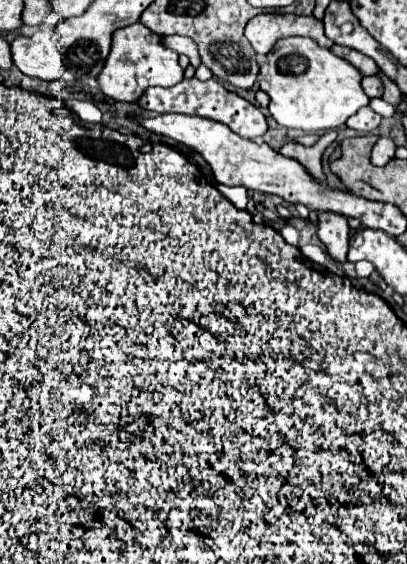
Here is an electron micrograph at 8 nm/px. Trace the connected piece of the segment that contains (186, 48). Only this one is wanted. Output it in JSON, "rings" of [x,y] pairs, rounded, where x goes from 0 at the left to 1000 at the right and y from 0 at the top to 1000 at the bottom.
{"rings":[[[403,64],[398,71],[403,71],[403,82],[413,82],[418,89],[428,89],[437,96],[457,96],[477,121],[491,117],[486,82],[482,82],[482,74],[472,67],[462,67],[462,64]]]}

